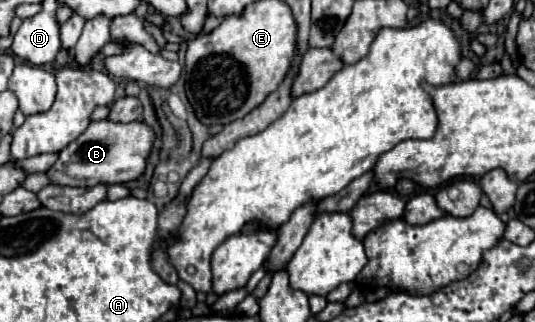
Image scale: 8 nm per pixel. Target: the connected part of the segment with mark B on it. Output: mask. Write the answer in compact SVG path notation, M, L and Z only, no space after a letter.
M98 120L90 122L90 126L60 152L54 168L48 170L50 182L58 182L62 186L96 186L98 182L106 184L126 184L140 178L146 170L148 156L154 146L154 130L142 120L134 122L112 122Z

